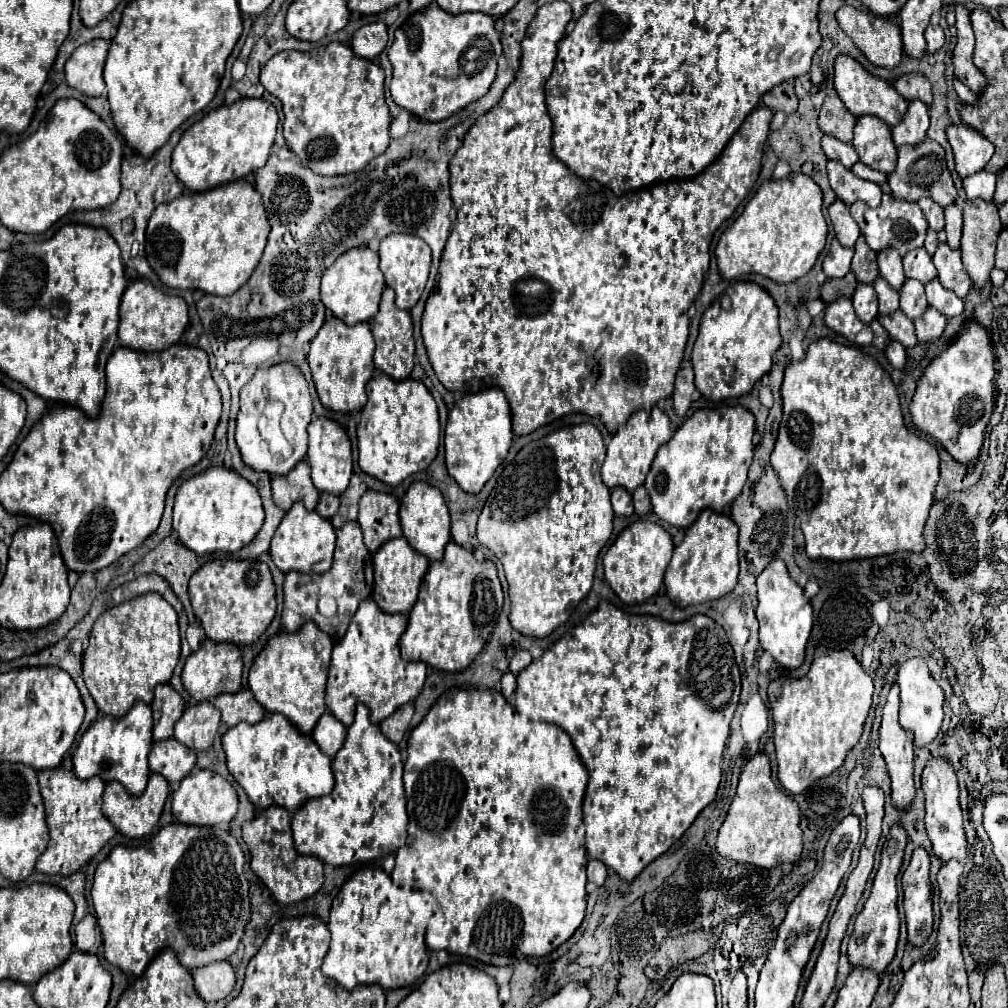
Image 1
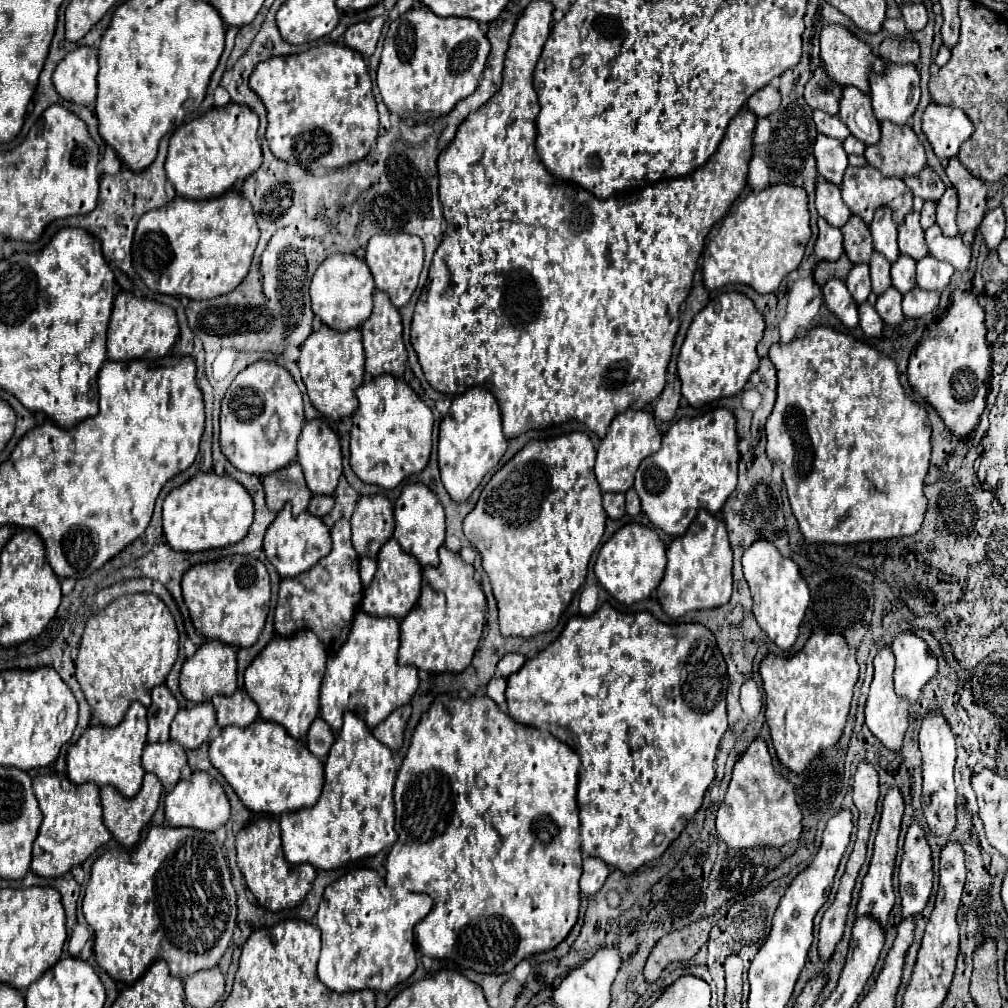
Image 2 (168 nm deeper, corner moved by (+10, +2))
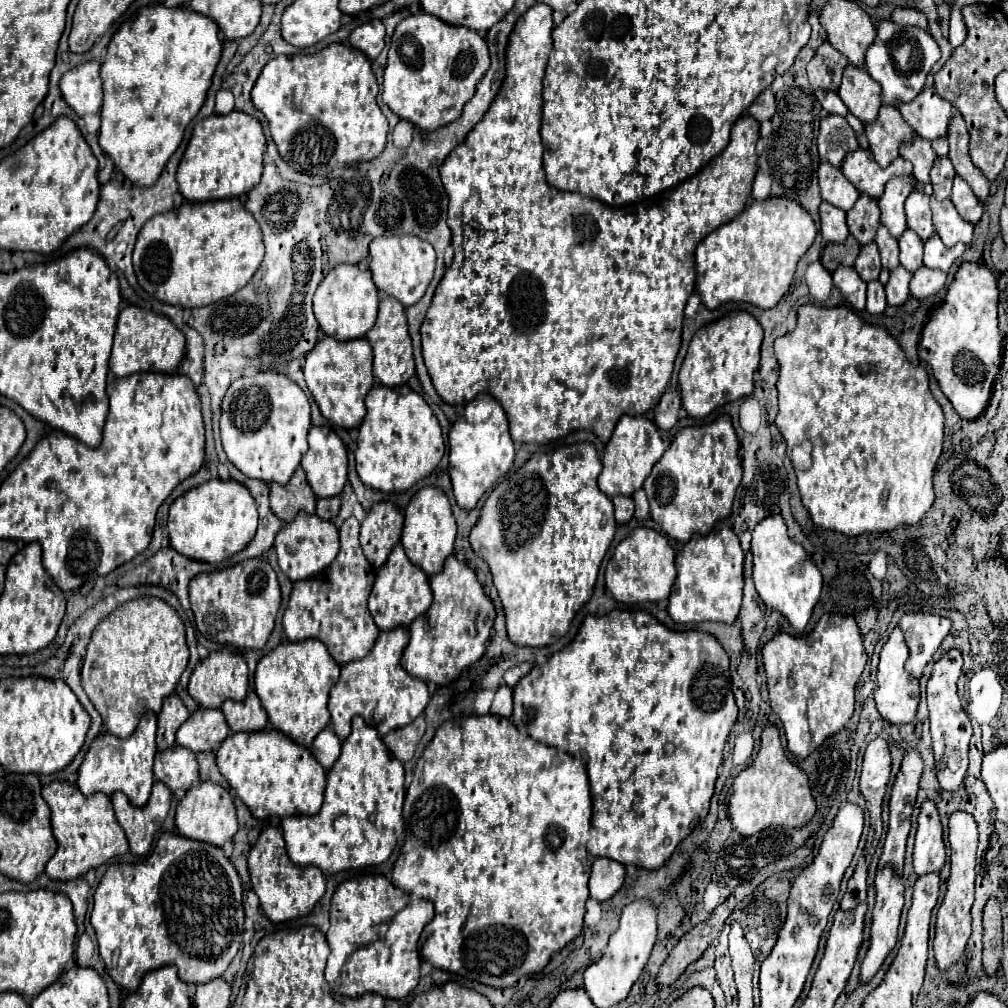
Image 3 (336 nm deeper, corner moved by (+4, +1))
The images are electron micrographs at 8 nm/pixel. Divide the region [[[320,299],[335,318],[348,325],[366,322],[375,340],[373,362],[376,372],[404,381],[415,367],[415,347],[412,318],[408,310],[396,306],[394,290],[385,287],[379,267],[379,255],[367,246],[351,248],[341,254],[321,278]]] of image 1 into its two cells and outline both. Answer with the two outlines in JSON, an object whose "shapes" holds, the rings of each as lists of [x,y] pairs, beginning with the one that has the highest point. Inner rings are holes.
{"shapes":[[[[367,246],[351,248],[341,254],[321,278],[320,299],[335,318],[348,325],[369,323],[379,311],[385,279],[379,267],[379,255]]],[[[385,287],[382,293],[379,311],[369,321],[370,330],[375,340],[375,352],[373,354],[373,362],[376,372],[381,372],[396,379],[396,381],[404,381],[415,367],[415,347],[412,327],[412,318],[408,310],[402,310],[396,306],[396,296],[394,290]]]]}

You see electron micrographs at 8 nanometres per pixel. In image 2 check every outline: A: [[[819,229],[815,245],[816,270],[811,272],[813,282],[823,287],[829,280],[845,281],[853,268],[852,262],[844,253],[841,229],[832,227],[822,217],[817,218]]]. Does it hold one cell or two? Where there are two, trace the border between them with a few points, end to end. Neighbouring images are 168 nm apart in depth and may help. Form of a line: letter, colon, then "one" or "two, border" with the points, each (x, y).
A: two, border (844, 254), (837, 260), (816, 261)

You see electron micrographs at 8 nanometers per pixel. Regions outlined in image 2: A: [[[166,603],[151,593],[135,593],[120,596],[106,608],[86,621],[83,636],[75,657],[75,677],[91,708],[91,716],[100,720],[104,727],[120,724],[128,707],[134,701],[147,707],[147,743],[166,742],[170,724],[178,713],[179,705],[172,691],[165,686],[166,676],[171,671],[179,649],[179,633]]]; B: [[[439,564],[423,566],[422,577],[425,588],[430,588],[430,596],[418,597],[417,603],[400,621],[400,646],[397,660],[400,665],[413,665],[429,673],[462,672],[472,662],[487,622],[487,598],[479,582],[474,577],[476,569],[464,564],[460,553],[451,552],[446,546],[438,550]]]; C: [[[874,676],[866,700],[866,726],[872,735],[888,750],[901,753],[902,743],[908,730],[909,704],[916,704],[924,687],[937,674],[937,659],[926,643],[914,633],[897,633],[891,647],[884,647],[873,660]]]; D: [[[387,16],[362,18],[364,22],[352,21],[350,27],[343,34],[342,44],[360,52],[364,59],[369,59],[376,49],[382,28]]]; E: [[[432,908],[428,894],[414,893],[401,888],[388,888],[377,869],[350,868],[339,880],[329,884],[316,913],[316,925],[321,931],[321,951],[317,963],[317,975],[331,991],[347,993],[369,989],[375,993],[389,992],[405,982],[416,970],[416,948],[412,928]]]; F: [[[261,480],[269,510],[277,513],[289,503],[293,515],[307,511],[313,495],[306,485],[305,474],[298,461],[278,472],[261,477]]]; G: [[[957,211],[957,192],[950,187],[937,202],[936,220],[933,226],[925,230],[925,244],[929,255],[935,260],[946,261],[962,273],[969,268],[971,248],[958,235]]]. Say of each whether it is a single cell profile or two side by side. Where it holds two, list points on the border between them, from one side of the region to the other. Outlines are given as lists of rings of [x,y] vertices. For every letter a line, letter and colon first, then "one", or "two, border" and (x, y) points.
A: two, border (164, 684), (159, 683), (150, 691), (148, 707)
B: one
C: two, border (891, 647), (894, 659), (892, 673), (893, 688), (899, 696), (909, 703)
D: one
E: one
F: one
G: two, border (935, 223), (943, 235), (957, 235)

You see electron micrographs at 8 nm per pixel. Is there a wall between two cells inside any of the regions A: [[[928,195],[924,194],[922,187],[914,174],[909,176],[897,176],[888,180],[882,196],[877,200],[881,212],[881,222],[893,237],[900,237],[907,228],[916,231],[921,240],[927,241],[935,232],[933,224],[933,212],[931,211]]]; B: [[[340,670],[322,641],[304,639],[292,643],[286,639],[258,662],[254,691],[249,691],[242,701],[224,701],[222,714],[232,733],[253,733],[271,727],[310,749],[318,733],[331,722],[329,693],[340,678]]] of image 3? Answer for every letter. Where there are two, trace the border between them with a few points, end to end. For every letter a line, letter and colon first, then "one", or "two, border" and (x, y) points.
A: two, border (918, 185), (904, 201), (904, 213), (908, 227)
B: two, border (254, 690), (266, 713), (270, 726)

